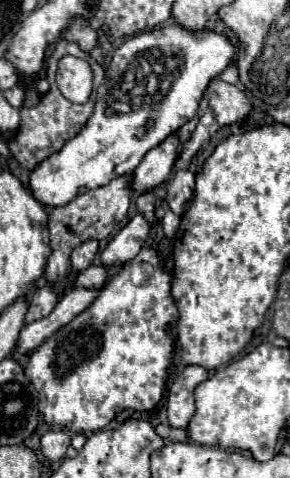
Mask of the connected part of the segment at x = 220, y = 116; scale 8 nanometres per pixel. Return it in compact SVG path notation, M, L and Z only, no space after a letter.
M215 79L209 85L207 95L209 95L209 105L213 109L213 115L219 127L245 121L253 109L245 91L241 91L235 85L223 83L221 79Z

